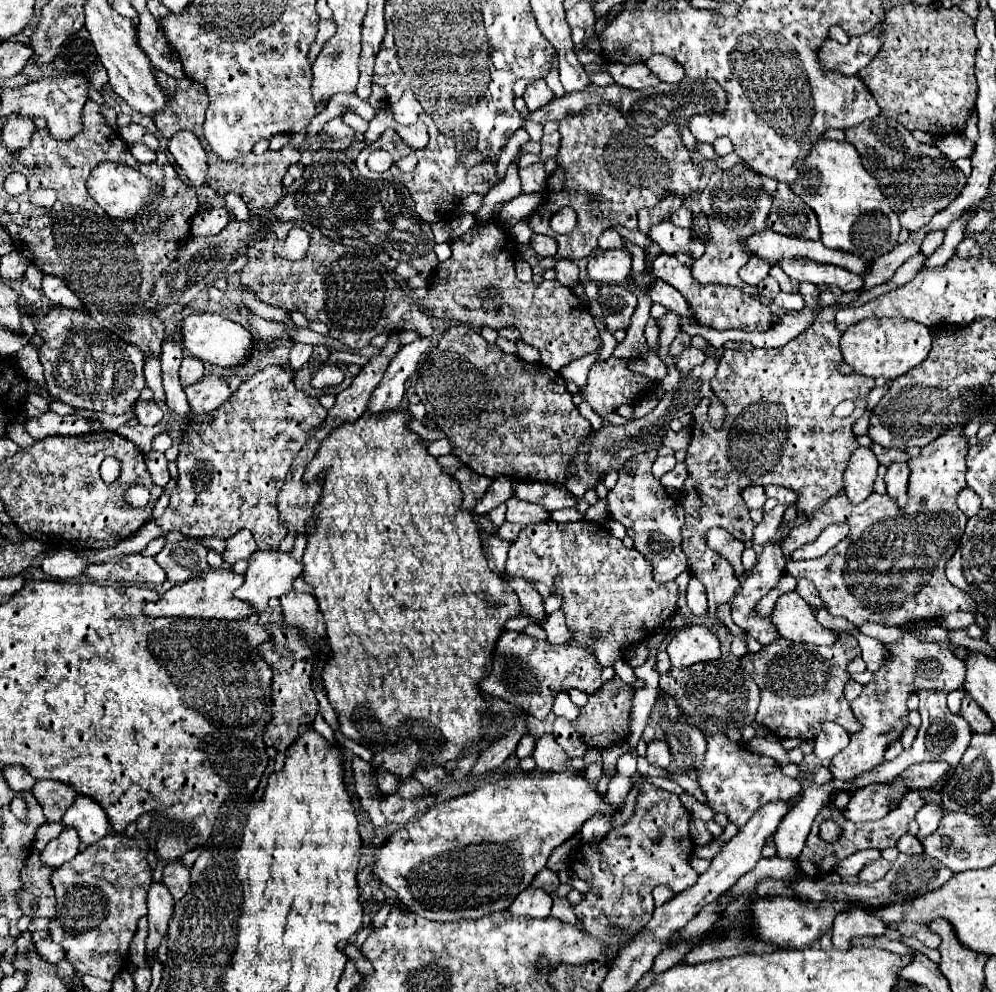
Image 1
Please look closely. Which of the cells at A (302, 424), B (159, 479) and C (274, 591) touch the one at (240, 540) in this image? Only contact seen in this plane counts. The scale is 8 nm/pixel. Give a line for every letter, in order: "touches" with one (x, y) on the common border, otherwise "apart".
A: touches (249, 531)
B: apart
C: touches (252, 553)

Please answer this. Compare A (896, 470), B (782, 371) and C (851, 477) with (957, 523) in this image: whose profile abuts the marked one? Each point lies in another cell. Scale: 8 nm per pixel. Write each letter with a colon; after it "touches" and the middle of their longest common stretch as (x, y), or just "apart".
A: touches (906, 490)
B: touches (827, 500)
C: touches (852, 501)

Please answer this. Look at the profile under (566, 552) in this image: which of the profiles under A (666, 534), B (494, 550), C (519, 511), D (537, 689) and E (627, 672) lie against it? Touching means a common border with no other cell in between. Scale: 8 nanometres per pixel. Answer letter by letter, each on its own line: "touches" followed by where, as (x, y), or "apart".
A: touches (650, 567)
B: touches (506, 557)
C: touches (536, 523)
D: touches (591, 649)
E: touches (617, 660)

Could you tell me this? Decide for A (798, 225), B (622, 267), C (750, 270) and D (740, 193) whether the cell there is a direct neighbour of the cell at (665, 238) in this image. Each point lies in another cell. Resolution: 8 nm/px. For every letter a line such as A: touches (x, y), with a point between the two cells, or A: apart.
A: apart
B: apart
C: apart
D: touches (703, 252)

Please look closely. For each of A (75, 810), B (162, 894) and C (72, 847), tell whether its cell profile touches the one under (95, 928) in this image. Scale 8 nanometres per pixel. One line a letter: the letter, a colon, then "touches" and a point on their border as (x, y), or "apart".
A: touches (97, 841)
B: touches (146, 898)
C: touches (70, 860)

